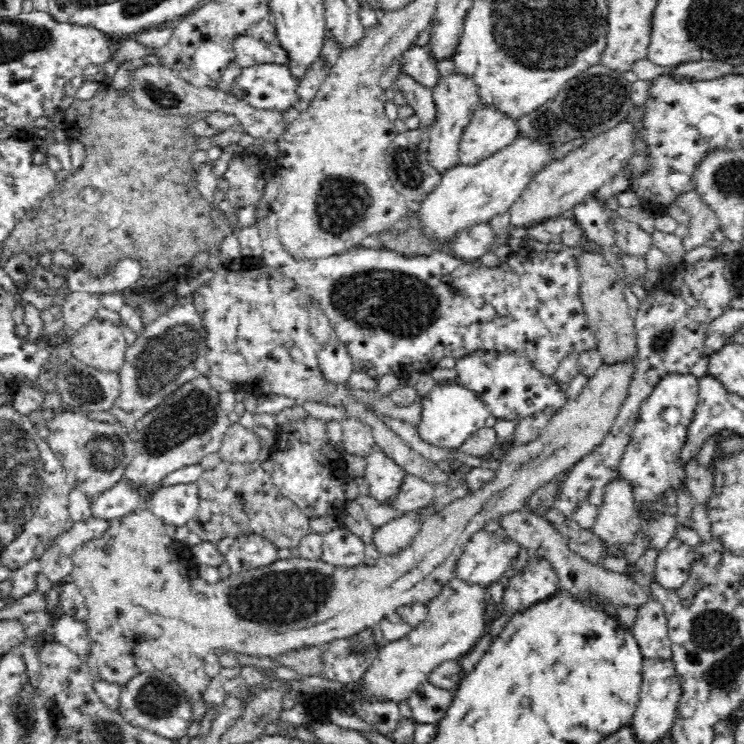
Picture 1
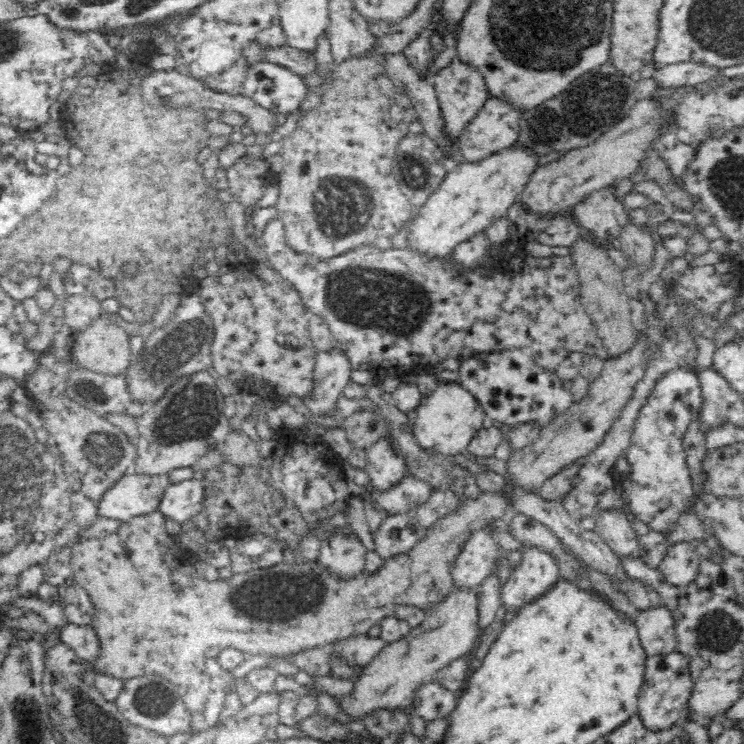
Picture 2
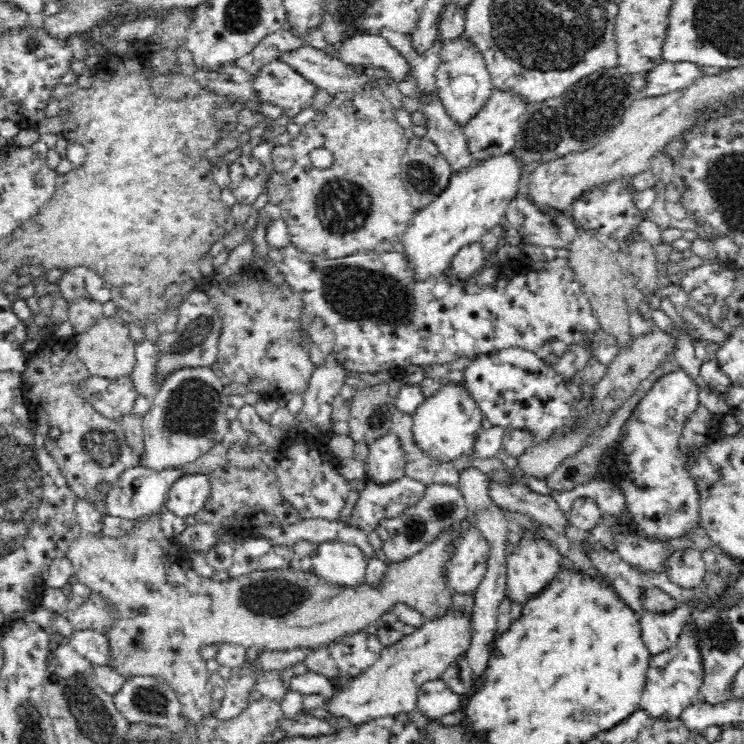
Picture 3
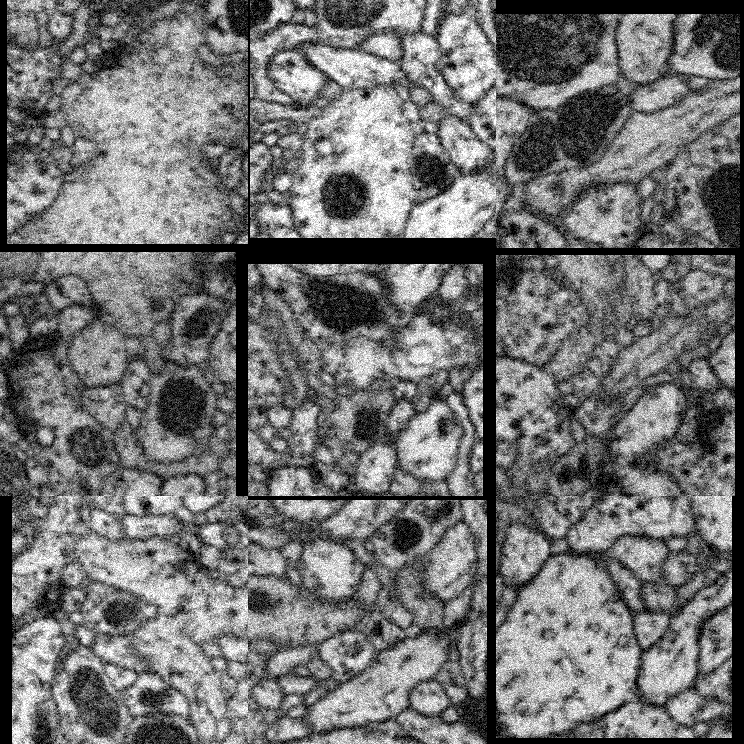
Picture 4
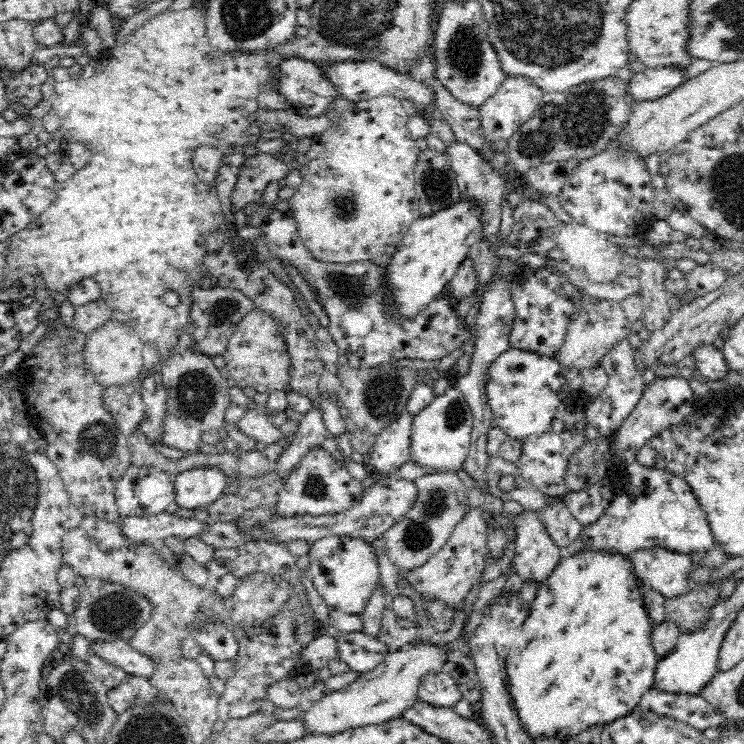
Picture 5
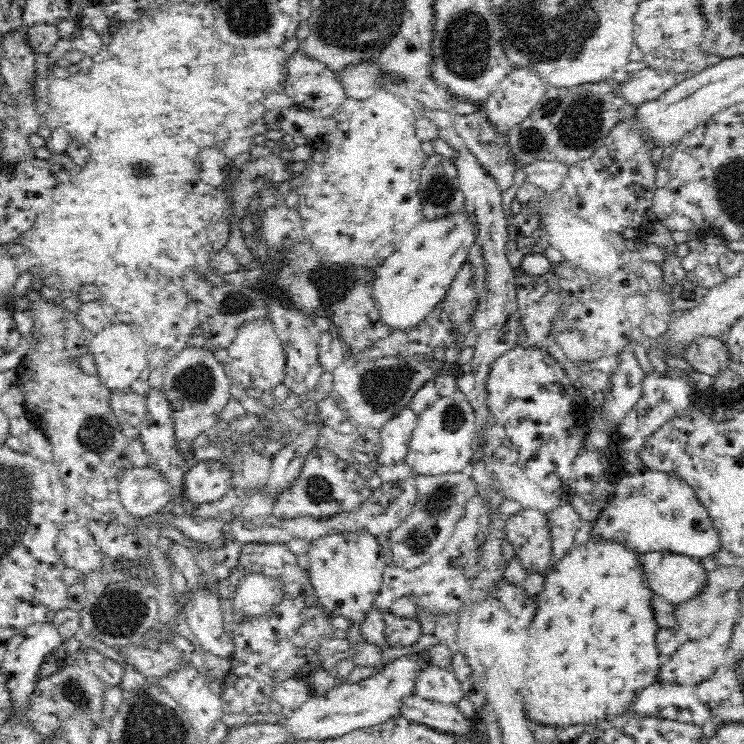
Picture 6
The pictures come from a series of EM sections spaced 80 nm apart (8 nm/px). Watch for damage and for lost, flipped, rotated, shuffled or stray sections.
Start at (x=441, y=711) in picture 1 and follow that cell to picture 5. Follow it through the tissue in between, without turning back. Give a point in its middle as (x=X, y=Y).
(x=439, y=689)

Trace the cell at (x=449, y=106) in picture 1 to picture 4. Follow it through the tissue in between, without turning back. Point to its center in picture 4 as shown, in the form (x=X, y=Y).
(x=467, y=61)

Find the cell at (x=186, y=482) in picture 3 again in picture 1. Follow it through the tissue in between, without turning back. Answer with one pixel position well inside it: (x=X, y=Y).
(x=177, y=505)

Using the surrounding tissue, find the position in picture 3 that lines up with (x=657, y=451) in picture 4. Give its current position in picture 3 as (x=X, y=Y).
(x=666, y=444)

